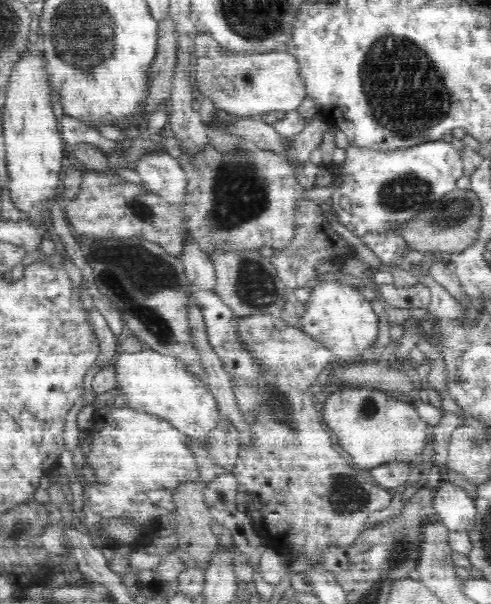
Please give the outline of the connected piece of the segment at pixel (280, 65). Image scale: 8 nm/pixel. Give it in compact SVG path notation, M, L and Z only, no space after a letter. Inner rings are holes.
M197 32L193 38L193 49L197 66L192 79L194 90L199 98L207 97L213 102L214 110L229 113L236 117L259 117L271 112L296 110L304 104L305 85L301 81L297 59L286 51L265 52L265 54L236 54L226 52L211 36Z

